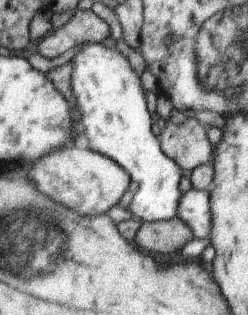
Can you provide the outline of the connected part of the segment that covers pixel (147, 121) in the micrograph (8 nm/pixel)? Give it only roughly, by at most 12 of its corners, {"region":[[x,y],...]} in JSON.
{"region":[[87,42],[71,86],[95,152],[131,175],[120,206],[179,214],[177,161],[118,49]]}

